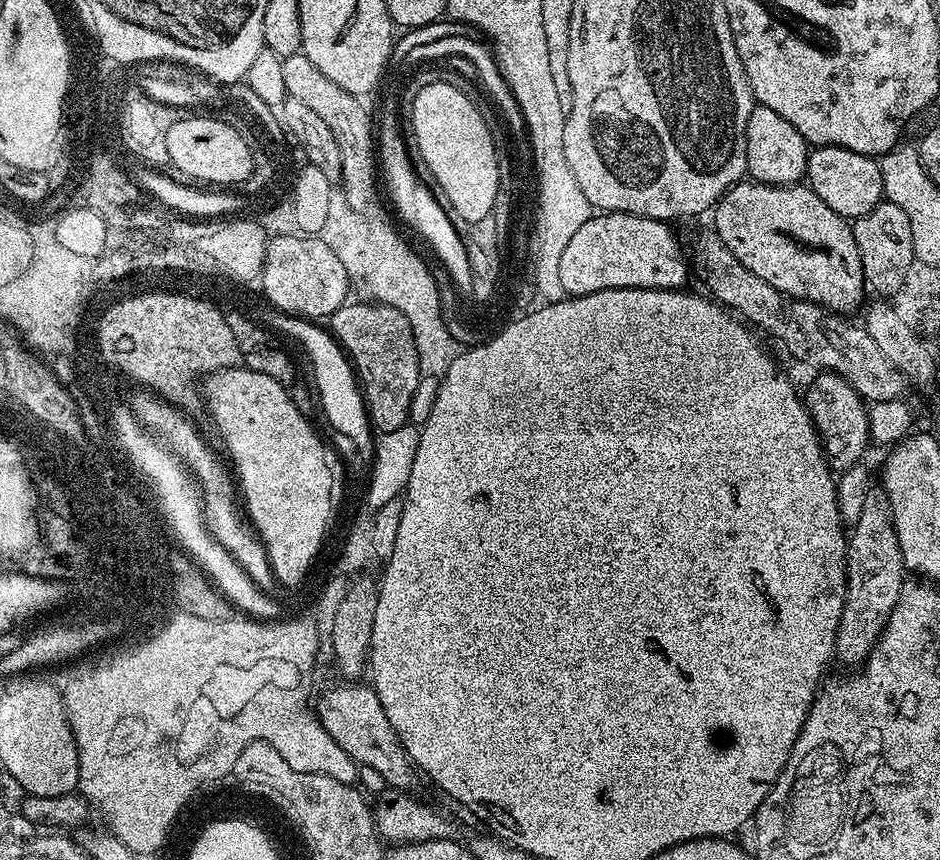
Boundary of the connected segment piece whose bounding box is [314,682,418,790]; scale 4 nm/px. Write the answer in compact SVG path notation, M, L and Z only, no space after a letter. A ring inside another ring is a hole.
M362 682L339 683L326 689L320 698L317 697L318 706L315 705L314 711L320 717L321 726L357 765L365 764L378 770L389 789L412 790L418 777L417 769L402 746L394 726L390 726L390 718L386 718L386 710L382 710L375 689Z

